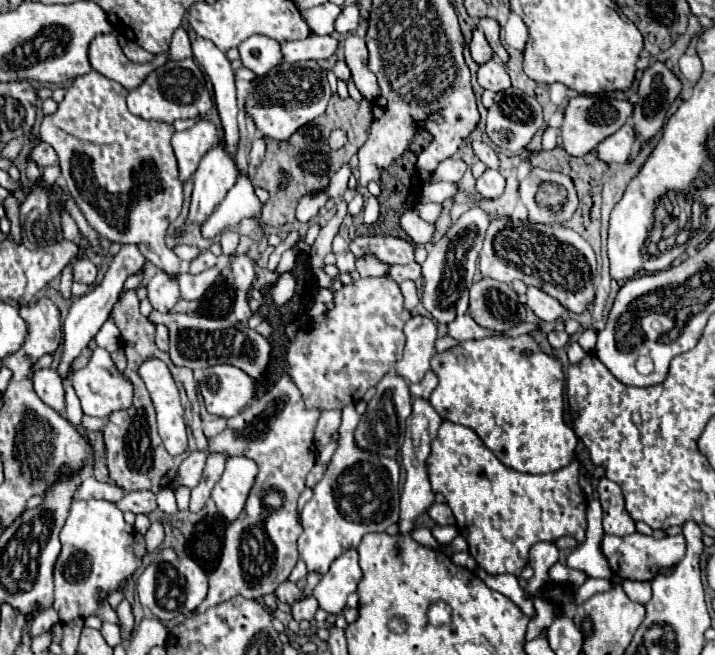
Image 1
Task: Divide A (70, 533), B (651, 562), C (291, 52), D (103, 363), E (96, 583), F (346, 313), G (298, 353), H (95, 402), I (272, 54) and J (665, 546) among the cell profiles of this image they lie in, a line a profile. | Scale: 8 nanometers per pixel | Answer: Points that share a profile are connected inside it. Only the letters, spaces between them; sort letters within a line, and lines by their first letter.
A E
B J
C
D H
F G
I

